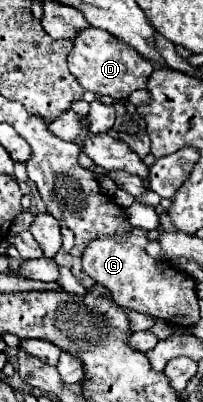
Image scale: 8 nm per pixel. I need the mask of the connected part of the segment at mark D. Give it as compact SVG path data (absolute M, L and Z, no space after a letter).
M84 28L72 38L72 44L68 68L84 86L84 90L90 90L98 96L110 96L114 100L128 100L134 90L148 86L148 76L152 76L154 66L114 36L108 36L108 32L100 28Z

